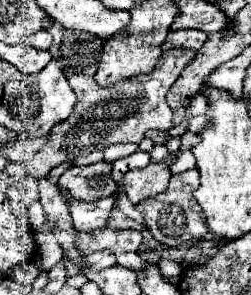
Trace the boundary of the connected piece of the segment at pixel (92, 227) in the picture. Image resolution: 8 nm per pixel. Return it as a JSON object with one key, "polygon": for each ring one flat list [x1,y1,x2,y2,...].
{"polygon":[[61,190,61,196,69,204,73,226,79,232,95,234,95,232,107,228,107,220,111,218,111,210,115,208,115,202,117,202,119,192,115,192,113,196,103,198,99,202,71,202,71,196,65,190]]}

